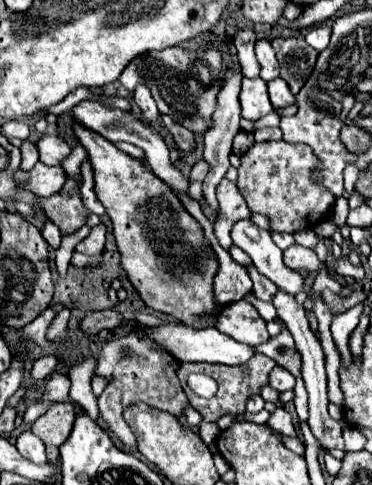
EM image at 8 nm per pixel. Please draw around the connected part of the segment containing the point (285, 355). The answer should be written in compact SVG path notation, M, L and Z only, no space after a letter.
M283 326L282 333L278 337L272 337L264 343L254 347L258 353L270 357L276 361L276 365L280 365L282 369L290 371L294 377L300 377L302 373L302 361L300 361L300 353L292 341L292 335L286 326Z

